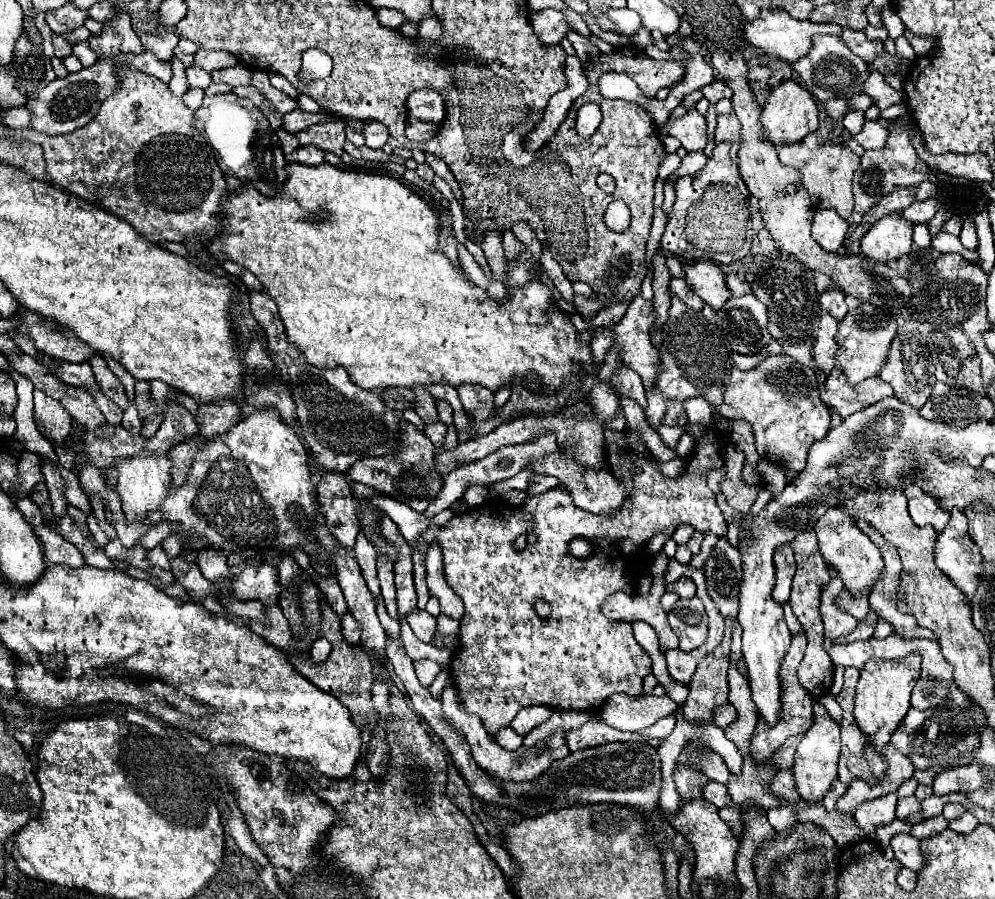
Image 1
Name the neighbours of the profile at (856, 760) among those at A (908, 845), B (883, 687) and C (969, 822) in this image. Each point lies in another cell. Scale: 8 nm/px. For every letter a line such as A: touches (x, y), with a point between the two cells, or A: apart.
A: apart
B: touches (856, 719)
C: apart

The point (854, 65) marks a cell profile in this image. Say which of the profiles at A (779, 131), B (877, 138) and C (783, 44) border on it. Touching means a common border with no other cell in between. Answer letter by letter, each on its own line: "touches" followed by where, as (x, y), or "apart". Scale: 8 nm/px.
A: touches (808, 92)
B: apart
C: touches (812, 43)

